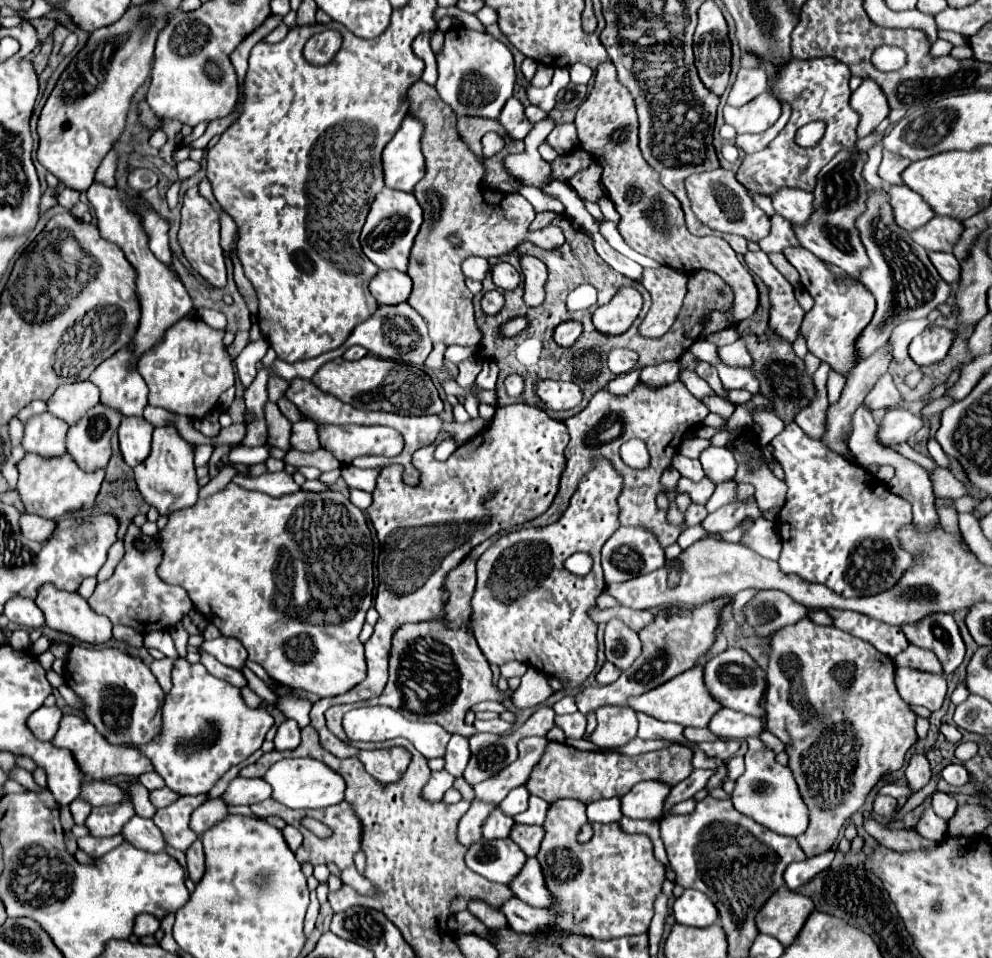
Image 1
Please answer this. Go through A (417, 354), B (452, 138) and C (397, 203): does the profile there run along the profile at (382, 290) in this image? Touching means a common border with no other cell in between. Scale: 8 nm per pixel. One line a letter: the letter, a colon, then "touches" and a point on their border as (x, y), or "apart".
A: touches (392, 304)
B: touches (412, 285)
C: touches (393, 269)

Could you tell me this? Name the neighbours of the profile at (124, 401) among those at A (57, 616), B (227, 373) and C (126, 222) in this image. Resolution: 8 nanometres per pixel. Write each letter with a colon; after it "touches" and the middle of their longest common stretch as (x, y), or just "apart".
A: apart
B: touches (145, 384)
C: touches (133, 359)

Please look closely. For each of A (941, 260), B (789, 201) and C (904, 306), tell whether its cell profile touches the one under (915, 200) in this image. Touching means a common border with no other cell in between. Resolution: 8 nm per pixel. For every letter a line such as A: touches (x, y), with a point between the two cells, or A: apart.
A: apart
B: apart
C: touches (893, 216)

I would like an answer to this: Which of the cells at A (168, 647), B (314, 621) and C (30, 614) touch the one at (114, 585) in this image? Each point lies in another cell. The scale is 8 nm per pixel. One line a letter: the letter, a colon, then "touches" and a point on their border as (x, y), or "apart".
A: touches (156, 630)
B: touches (168, 582)
C: apart

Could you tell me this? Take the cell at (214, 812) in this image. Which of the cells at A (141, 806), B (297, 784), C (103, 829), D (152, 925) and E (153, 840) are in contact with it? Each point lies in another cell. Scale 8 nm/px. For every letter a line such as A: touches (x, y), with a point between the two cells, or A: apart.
A: apart
B: apart
C: apart
D: apart
E: apart

